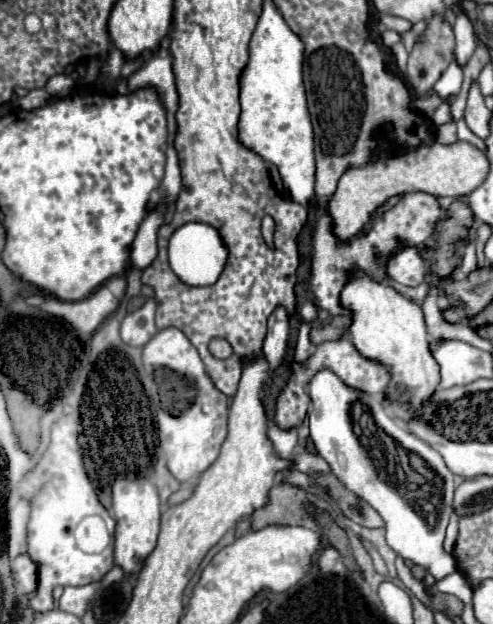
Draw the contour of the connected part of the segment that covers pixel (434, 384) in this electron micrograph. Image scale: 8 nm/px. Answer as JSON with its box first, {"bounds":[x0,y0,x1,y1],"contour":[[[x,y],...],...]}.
{"bounds":[340,273,440,423],"contour":[[[352,273],[340,299],[354,315],[350,327],[352,345],[366,359],[376,359],[376,363],[384,363],[384,367],[392,371],[392,383],[388,383],[384,391],[388,413],[400,423],[408,423],[412,419],[412,411],[432,399],[440,383],[440,365],[430,351],[422,305],[400,295],[392,285],[372,281],[366,273]]]}

